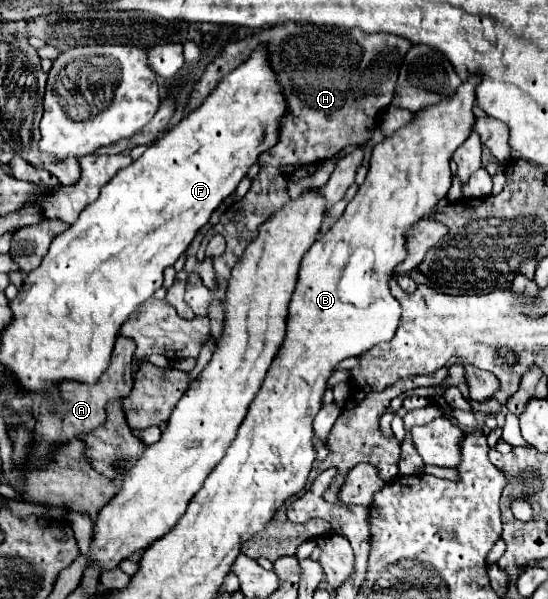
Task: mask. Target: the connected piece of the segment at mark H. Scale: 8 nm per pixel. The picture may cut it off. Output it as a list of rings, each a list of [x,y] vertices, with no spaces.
[[[281,23],[243,41],[229,43],[223,53],[217,55],[217,59],[207,67],[203,79],[195,85],[185,115],[201,105],[201,101],[213,91],[213,87],[225,73],[239,67],[251,55],[255,43],[267,43],[271,67],[279,83],[283,85],[289,109],[281,125],[279,143],[259,157],[261,171],[251,183],[257,187],[251,187],[249,197],[243,197],[239,203],[235,203],[215,227],[215,233],[221,233],[227,241],[225,253],[213,259],[217,291],[207,289],[201,279],[187,281],[185,285],[185,303],[193,309],[195,315],[207,315],[207,307],[213,297],[225,297],[231,267],[243,255],[253,237],[257,237],[257,227],[265,223],[265,219],[269,219],[283,203],[289,201],[287,181],[279,167],[317,163],[323,159],[331,159],[349,145],[365,143],[375,129],[379,111],[389,107],[393,99],[401,59],[411,47],[407,39],[389,33],[369,35],[361,29],[343,29],[313,23]]]

